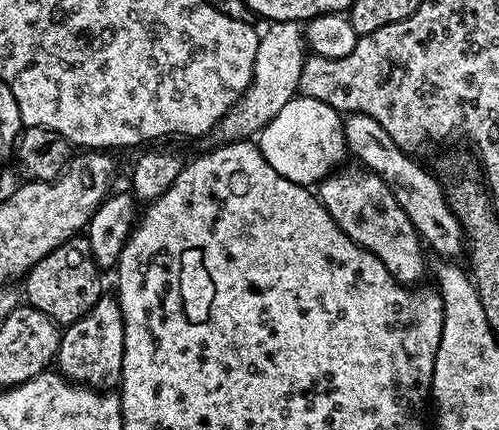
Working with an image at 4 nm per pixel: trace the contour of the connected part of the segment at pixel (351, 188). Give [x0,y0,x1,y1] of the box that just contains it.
[317,169,423,285]

